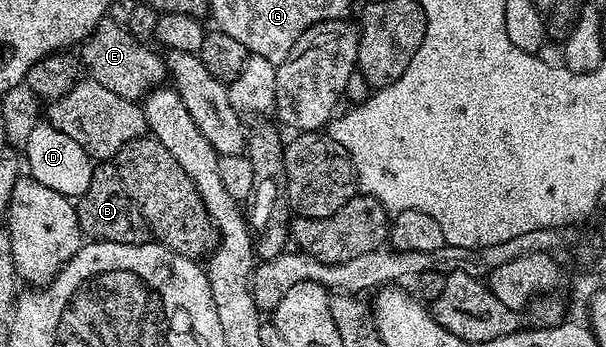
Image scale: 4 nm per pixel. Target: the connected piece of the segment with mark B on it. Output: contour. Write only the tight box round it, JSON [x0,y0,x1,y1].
[75,160,150,244]

